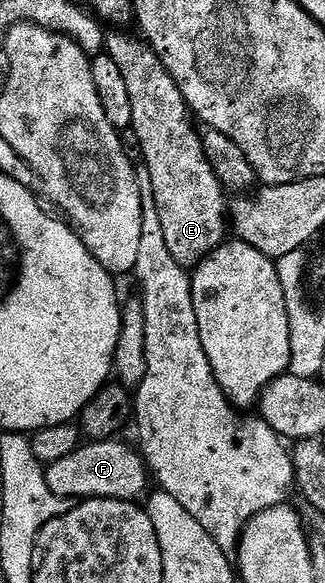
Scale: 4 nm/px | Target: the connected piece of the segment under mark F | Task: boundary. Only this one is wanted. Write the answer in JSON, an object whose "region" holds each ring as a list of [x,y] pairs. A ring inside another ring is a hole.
{"region":[[[112,439],[83,443],[77,451],[73,451],[73,455],[65,455],[65,459],[57,459],[57,463],[46,466],[49,489],[54,495],[61,497],[76,499],[108,497],[118,501],[138,502],[148,492],[147,462],[143,460],[138,448],[131,446],[130,449],[121,442],[122,440]]]}

